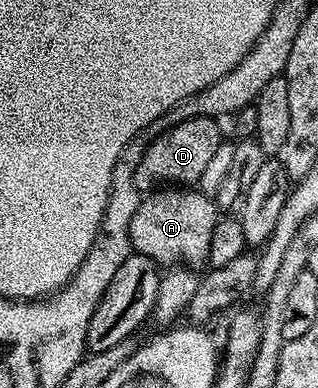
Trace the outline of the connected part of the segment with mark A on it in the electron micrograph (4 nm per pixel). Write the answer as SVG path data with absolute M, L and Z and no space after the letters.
M161 187L149 192L134 211L134 219L130 219L130 243L135 252L146 255L161 267L179 266L183 263L189 267L199 267L208 260L211 235L218 220L215 200L196 187Z

